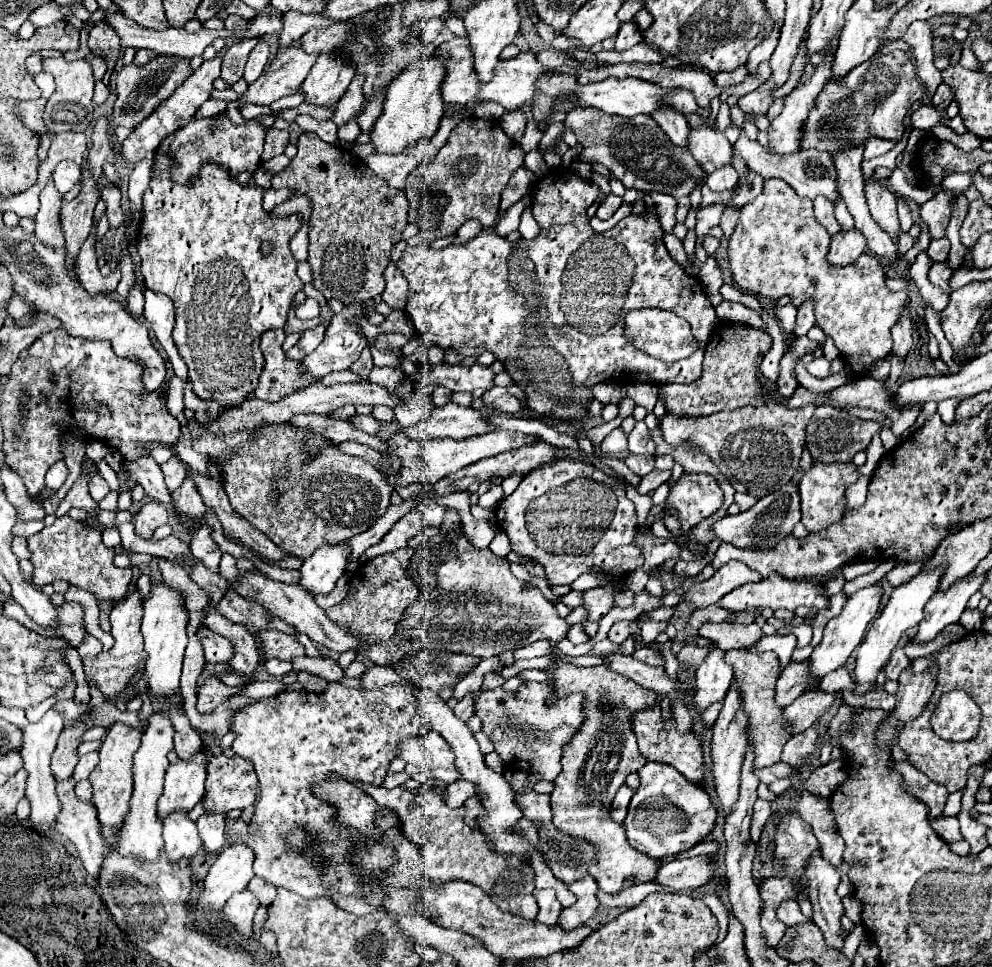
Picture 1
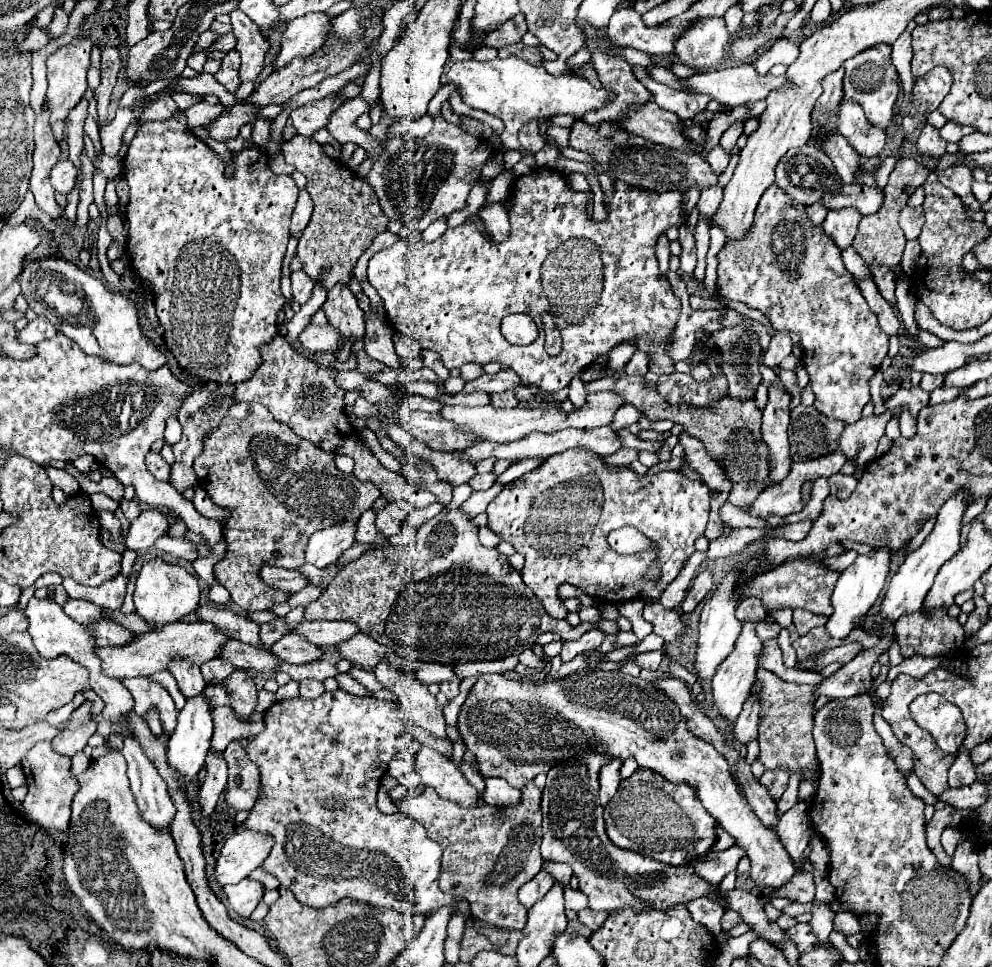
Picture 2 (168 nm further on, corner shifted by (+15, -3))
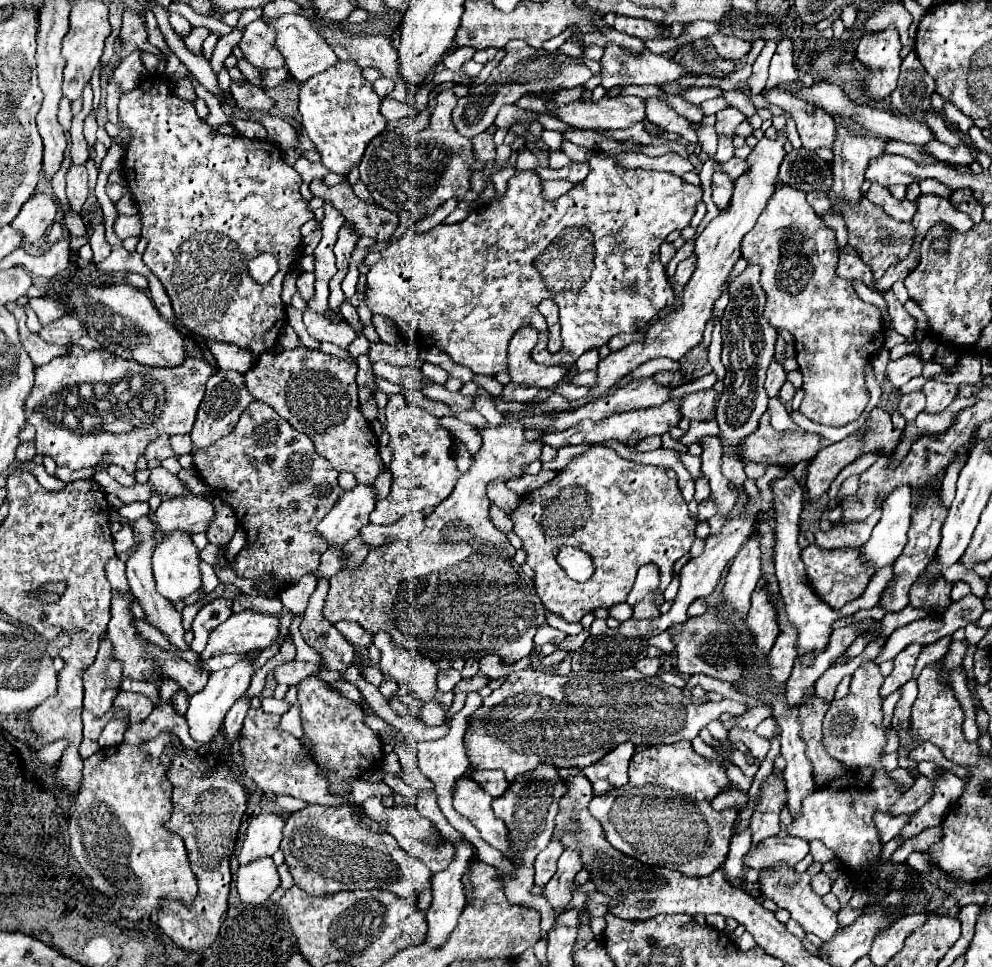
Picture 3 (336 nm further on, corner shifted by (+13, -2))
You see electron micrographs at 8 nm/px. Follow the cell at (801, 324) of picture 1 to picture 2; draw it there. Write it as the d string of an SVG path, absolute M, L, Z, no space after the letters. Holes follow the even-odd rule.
M776 331L776 335L770 341L770 347L768 347L766 355L764 355L764 365L766 367L776 367L790 353L792 353L790 331Z

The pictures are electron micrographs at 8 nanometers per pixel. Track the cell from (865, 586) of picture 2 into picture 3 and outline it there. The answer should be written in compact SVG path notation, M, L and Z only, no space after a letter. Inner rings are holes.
M894 488L882 504L882 520L874 526L870 540L862 546L862 560L882 568L892 564L906 546L906 534L910 528L912 514L912 488Z

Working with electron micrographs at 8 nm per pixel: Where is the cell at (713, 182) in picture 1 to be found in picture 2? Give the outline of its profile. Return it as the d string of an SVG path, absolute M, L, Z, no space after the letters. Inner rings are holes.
M716 145L716 147L706 155L706 161L710 163L710 167L712 167L714 175L720 175L720 173L726 169L728 159L730 159L730 157L724 153L724 149L722 149L720 145Z

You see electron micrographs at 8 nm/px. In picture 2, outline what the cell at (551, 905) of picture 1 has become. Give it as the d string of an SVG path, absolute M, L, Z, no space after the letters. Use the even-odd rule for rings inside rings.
M540 871L532 881L528 881L524 887L520 887L520 891L518 891L520 903L526 909L530 909L536 901L540 901L550 891L552 883L554 883L554 877L550 873L546 873L546 871Z

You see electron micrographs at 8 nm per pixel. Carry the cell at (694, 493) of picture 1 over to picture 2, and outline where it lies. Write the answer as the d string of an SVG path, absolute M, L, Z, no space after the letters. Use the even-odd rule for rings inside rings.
M568 449L564 453L558 453L558 455L552 455L548 457L538 469L526 473L524 477L504 485L504 489L500 491L500 495L490 501L488 509L486 509L486 515L488 515L488 527L502 539L502 541L508 541L516 551L524 553L526 557L526 565L524 565L524 571L522 571L522 579L524 583L534 591L534 595L538 597L538 601L544 605L544 609L548 611L548 615L556 617L556 619L564 619L566 617L566 607L562 605L562 599L558 597L558 585L562 583L572 583L576 585L582 593L598 599L598 601L606 601L606 603L620 603L620 601L626 601L626 599L636 599L638 595L646 595L650 597L650 601L656 601L660 597L660 593L666 589L666 585L680 573L680 569L684 567L684 561L694 553L694 541L704 535L704 529L706 529L706 521L708 521L708 511L710 511L710 499L708 499L708 487L706 483L702 481L694 481L694 479L688 479L684 477L680 471L662 471L654 477L638 477L630 467L610 467L602 461L600 455L594 455L592 451L586 451L586 449ZM624 526L633 526L639 529L646 537L648 537L657 547L660 547L658 551L658 557L652 555L652 553L638 553L638 555L632 555L632 557L622 557L618 555L616 551L610 549L610 545L606 543L606 535L612 531L612 529L618 529ZM652 561L660 561L660 579L658 581L650 581L646 579L646 571L648 567L652 565Z

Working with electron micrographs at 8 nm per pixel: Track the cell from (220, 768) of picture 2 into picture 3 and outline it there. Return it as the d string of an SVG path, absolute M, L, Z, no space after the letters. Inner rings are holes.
M252 696L240 698L240 700L230 708L230 712L226 714L222 730L224 730L224 736L226 736L228 742L234 742L234 740L236 740L236 734L240 732L242 722L244 722L244 716L246 716L246 710L250 708L250 698L252 698Z

